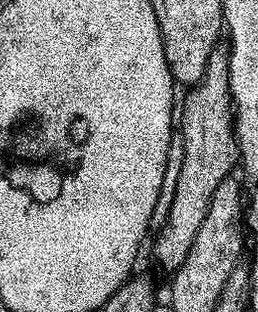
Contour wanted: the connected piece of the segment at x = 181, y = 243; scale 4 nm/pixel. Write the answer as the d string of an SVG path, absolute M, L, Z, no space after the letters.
M214 48L209 53L205 73L196 83L184 91L185 99L179 102L179 136L183 140L183 168L179 168L179 184L175 188L175 200L171 200L171 212L165 227L156 235L157 256L172 272L180 268L203 216L215 196L215 188L234 173L239 151L239 135L235 129L235 105L229 90L229 55Z

